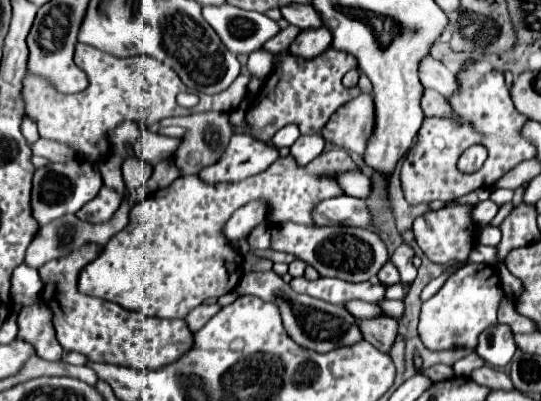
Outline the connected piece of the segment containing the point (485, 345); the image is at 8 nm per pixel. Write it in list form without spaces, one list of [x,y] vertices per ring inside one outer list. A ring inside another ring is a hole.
[[[497,325],[493,329],[487,329],[481,337],[479,337],[479,345],[477,345],[477,353],[493,367],[505,367],[513,353],[515,353],[515,341],[513,341],[513,333],[507,325]]]

